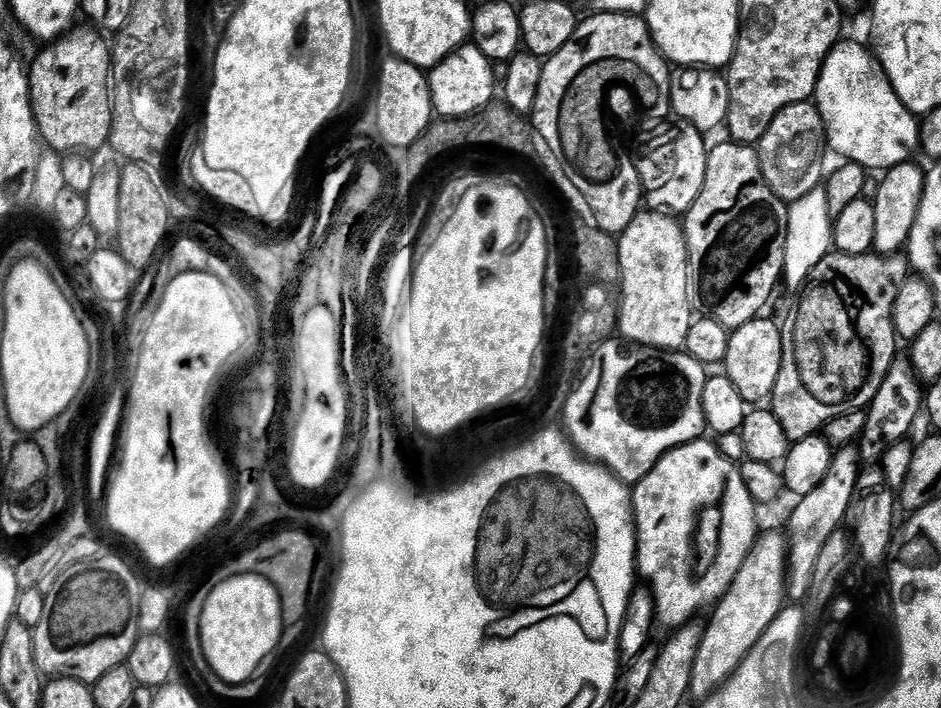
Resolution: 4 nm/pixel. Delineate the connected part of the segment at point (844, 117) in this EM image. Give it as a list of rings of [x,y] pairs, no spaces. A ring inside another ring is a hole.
[[[840,42],[833,47],[832,53],[828,55],[824,59],[824,68],[820,71],[820,78],[816,88],[816,94],[814,97],[814,104],[818,106],[818,112],[822,118],[822,122],[826,128],[824,130],[824,136],[826,139],[827,147],[831,150],[831,148],[840,156],[841,159],[848,161],[849,163],[858,164],[863,167],[865,170],[873,172],[873,170],[881,170],[881,172],[887,172],[898,165],[909,163],[914,157],[913,154],[922,144],[922,126],[917,118],[917,115],[911,111],[901,99],[898,98],[897,92],[894,90],[891,82],[889,82],[889,78],[887,74],[884,73],[883,66],[880,65],[879,60],[876,59],[875,55],[865,45],[863,44],[855,44],[853,42]]]

